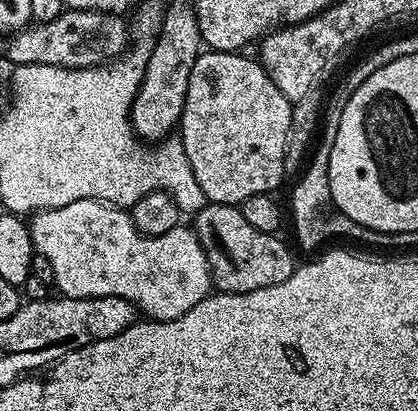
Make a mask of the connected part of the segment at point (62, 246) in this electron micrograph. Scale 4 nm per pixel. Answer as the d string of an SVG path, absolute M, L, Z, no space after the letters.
M86 198L85 200L77 200L73 204L65 204L64 206L58 206L52 210L44 210L34 215L35 219L30 219L29 229L31 231L31 244L35 247L38 254L45 256L45 259L49 260L49 263L53 268L54 285L59 285L58 293L60 295L69 298L104 298L112 294L118 298L123 299L128 304L134 304L141 306L143 309L149 309L153 304L165 304L169 302L167 306L167 312L165 312L167 318L176 318L181 316L185 312L189 312L189 308L193 308L201 301L202 298L206 298L208 294L213 290L213 279L211 277L211 267L207 265L207 257L203 251L203 246L199 242L199 236L195 233L194 229L185 228L186 225L180 224L169 232L165 232L160 238L148 238L140 234L139 230L135 227L134 222L131 220L131 215L126 209L116 208L114 205L98 201L94 198Z

